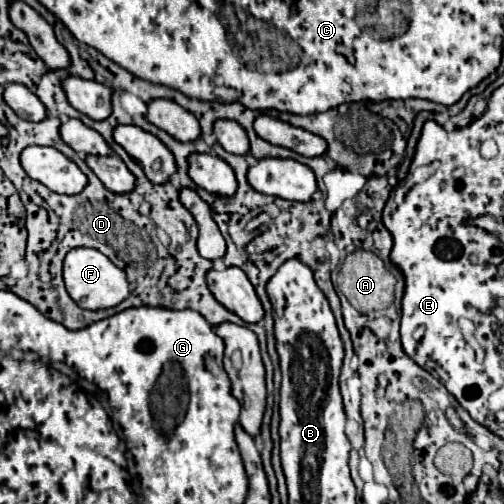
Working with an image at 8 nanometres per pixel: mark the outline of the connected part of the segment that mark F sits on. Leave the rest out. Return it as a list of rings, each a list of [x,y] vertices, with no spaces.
[[[76,248],[66,254],[64,282],[72,300],[86,310],[112,308],[130,296],[130,282],[126,280],[126,274],[118,266],[114,266],[104,254],[92,248]]]

